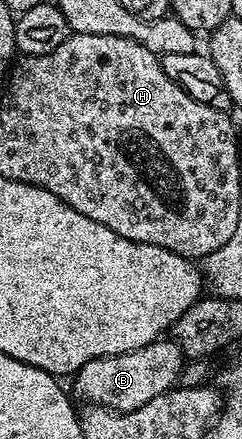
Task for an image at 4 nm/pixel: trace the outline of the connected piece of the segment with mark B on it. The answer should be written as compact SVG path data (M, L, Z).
M157 339L152 344L122 355L106 355L90 359L90 363L77 369L71 378L71 392L88 401L89 406L111 409L114 413L129 413L138 407L146 407L150 399L169 392L179 382L186 358L175 340Z

